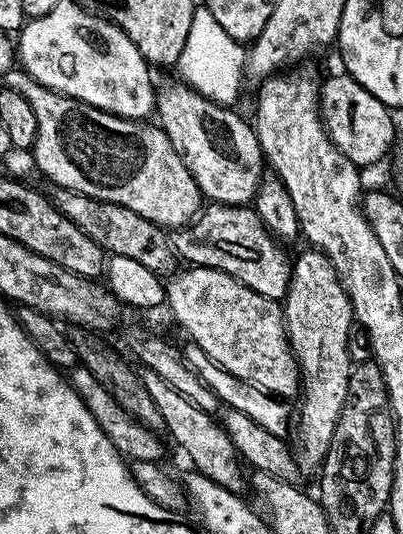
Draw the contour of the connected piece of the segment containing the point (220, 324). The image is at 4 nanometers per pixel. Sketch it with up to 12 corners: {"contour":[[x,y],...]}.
{"contour":[[189,266],[166,307],[226,373],[301,388],[284,313],[234,277]]}

